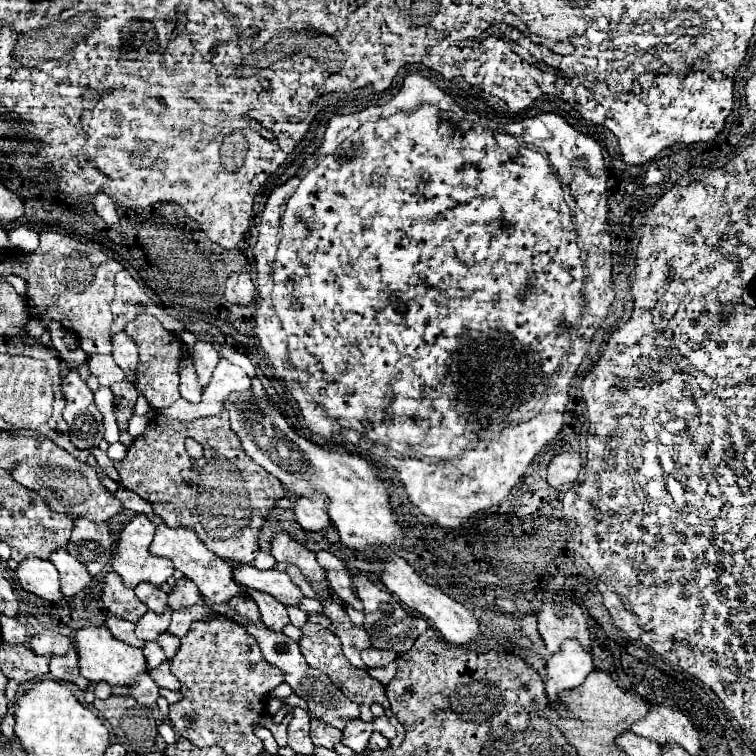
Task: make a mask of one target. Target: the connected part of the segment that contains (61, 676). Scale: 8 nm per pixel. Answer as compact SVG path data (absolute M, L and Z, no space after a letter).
M72 648L68 654L64 656L52 656L50 658L50 674L56 680L64 680L64 682L72 682L76 684L80 690L88 688L88 680L84 680L76 668L76 650Z

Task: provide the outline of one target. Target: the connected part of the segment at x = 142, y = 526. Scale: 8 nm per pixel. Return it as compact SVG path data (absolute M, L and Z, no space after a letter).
M138 514L136 518L132 518L120 532L118 532L118 540L116 540L116 552L114 552L114 560L112 560L112 568L114 572L122 578L122 582L128 588L134 588L140 582L150 582L154 586L162 586L168 582L168 578L172 578L172 562L164 560L164 558L156 558L148 552L148 544L152 542L156 526L148 520L148 516Z

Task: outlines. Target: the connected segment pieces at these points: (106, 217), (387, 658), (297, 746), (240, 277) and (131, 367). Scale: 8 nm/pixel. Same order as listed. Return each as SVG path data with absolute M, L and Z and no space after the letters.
M96 196L96 204L94 204L94 210L96 214L108 224L108 226L114 226L118 224L118 214L116 214L116 208L112 204L112 200L108 200L108 196Z
M366 648L366 650L362 650L362 660L370 668L386 666L386 664L390 664L396 658L398 658L398 654L392 652L392 650L378 650L378 648Z
M302 708L290 710L292 720L288 722L288 746L298 754L314 754L314 744L308 740L310 716Z
M242 272L230 274L230 278L226 280L224 296L228 298L228 302L232 302L236 306L252 304L256 298L256 288L250 280L250 274L242 274Z
M124 332L112 334L112 358L124 370L130 382L136 378L136 356L138 348L132 344L132 340L128 340L128 336L124 336Z

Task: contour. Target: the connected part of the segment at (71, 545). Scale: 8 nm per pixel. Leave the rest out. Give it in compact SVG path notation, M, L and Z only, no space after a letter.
M76 516L66 550L70 556L80 560L92 576L96 576L106 570L112 554L112 544L114 538L108 530L108 524L96 524L84 516Z

